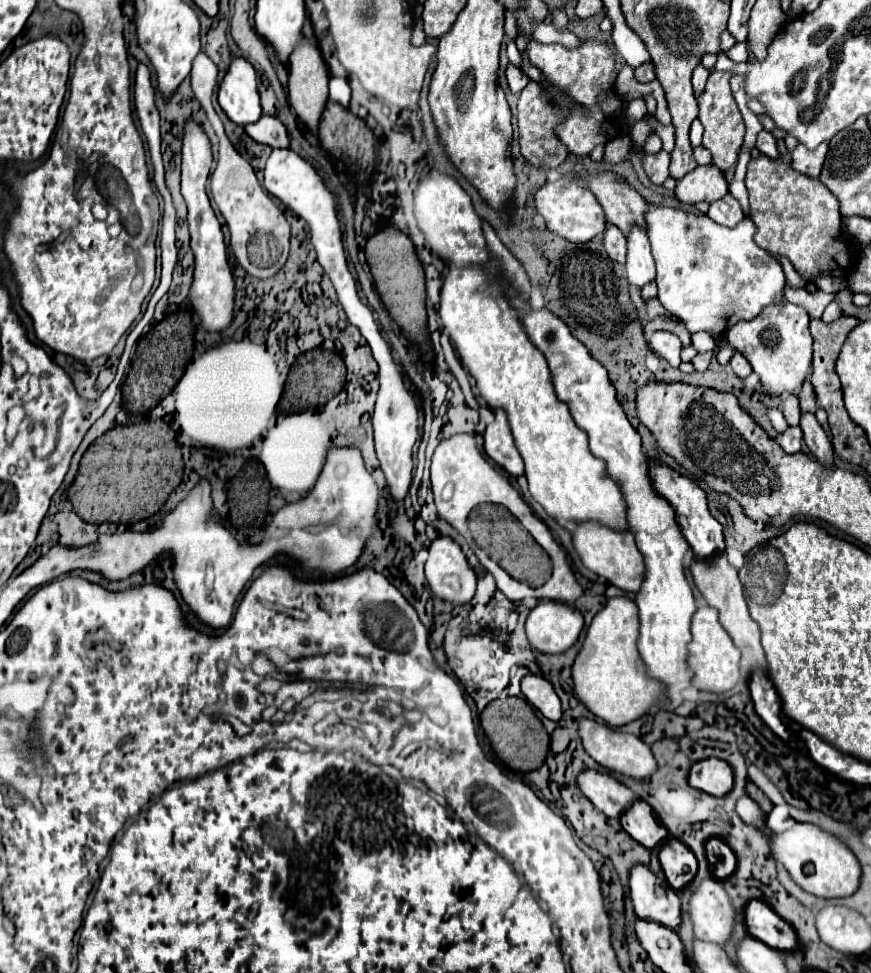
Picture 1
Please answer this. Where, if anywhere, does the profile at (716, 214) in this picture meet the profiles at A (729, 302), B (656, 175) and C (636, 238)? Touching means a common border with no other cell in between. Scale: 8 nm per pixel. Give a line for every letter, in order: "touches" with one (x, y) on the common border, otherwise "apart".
A: touches (721, 224)
B: apart
C: apart

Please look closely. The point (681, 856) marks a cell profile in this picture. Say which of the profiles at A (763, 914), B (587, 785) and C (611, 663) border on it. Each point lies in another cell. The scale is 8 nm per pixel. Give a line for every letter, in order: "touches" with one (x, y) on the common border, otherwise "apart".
A: apart
B: apart
C: apart

